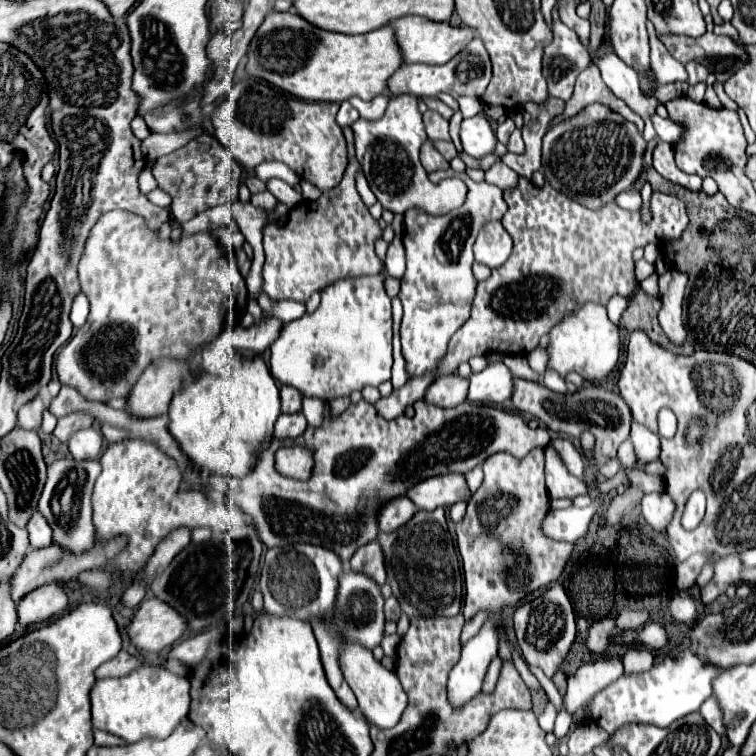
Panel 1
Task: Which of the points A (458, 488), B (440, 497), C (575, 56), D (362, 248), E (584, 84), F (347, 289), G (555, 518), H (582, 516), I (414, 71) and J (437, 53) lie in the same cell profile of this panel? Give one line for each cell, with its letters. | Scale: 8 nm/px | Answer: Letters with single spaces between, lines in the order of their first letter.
A B
C
D
E
F
G H
I
J

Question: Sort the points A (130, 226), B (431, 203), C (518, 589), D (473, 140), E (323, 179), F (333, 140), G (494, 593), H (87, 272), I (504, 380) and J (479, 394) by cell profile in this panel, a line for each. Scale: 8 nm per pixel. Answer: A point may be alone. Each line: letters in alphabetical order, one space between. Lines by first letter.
A H
B
C G
D
E F
I J

